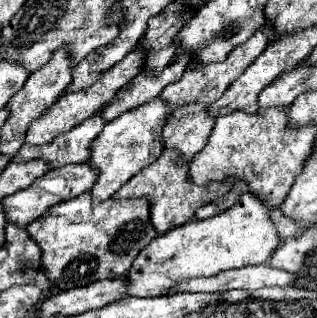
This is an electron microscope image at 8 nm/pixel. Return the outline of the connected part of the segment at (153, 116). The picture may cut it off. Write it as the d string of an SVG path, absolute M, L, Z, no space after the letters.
M160 98L124 112L116 120L108 122L100 136L92 140L90 148L90 160L88 164L98 170L98 178L92 186L92 204L100 204L108 198L114 196L114 192L126 184L132 176L136 176L142 168L150 166L154 160L160 158L162 154L162 144L160 144L160 132L162 132L162 122L166 118L166 108Z

